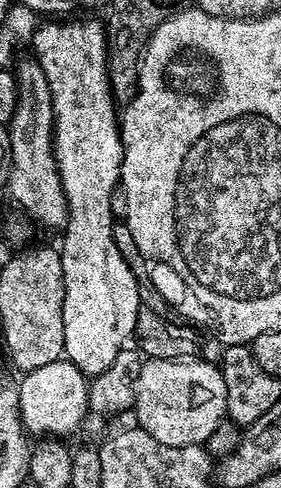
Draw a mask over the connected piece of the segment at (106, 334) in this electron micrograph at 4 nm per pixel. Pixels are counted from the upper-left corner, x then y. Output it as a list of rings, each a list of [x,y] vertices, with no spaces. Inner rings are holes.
[[[88,18],[85,22],[64,22],[68,20],[54,20],[46,34],[37,33],[32,46],[35,46],[35,57],[42,64],[42,72],[46,72],[46,84],[50,84],[50,96],[52,97],[52,149],[56,151],[56,167],[62,180],[62,188],[68,205],[68,220],[66,229],[63,231],[64,243],[58,246],[60,259],[62,260],[62,276],[64,277],[64,299],[62,300],[62,330],[64,332],[64,358],[74,363],[84,375],[95,376],[106,372],[110,364],[114,364],[114,356],[118,356],[120,350],[125,349],[124,342],[133,337],[136,332],[136,321],[138,312],[142,308],[140,302],[140,286],[136,283],[136,274],[128,267],[116,238],[112,235],[112,197],[117,197],[120,186],[120,165],[124,159],[124,140],[120,136],[120,122],[118,121],[118,107],[112,101],[111,84],[108,83],[108,38],[106,37],[106,26],[103,21],[95,22]]]

